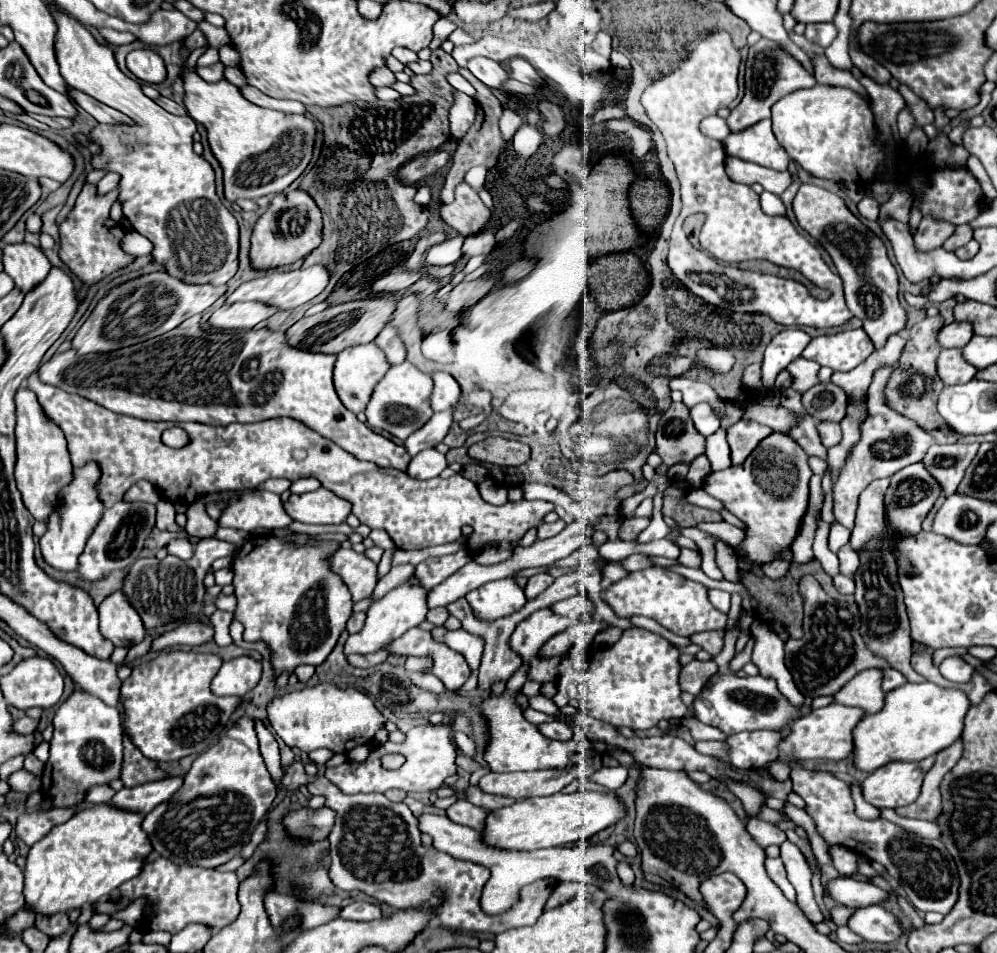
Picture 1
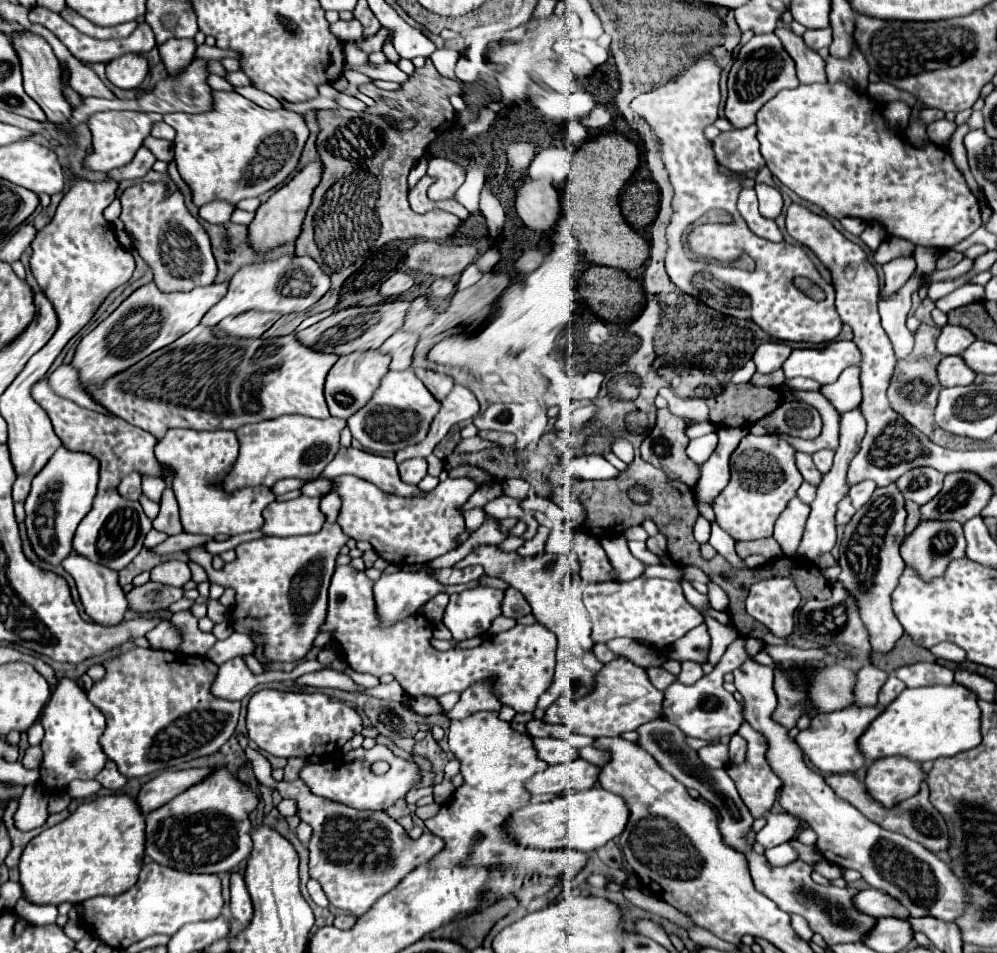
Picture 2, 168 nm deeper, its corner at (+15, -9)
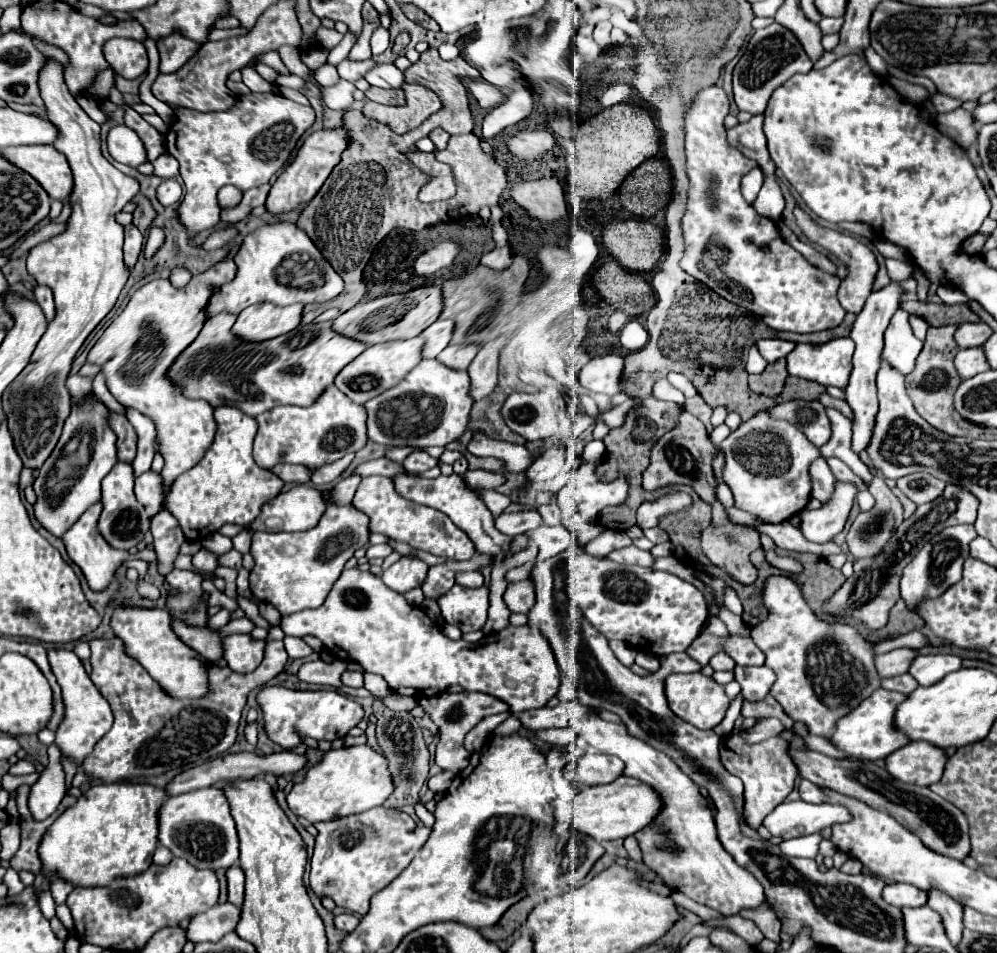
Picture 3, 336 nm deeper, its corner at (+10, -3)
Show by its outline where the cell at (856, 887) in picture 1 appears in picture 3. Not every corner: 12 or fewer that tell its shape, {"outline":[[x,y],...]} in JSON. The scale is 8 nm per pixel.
{"outline":[[888,884],[884,900],[892,906],[924,906],[928,894],[912,884]]}

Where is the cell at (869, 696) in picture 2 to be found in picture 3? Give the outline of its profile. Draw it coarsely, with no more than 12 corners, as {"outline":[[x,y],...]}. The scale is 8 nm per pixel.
{"outline":[[918,650],[876,656],[880,678],[906,674]]}

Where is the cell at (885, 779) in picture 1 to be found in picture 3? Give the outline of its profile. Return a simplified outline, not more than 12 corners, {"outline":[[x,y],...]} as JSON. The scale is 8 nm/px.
{"outline":[[914,740],[886,756],[906,784],[942,778],[948,754]]}

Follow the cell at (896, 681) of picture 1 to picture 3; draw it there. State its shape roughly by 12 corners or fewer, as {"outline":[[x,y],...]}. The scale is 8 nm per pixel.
{"outline":[[910,674],[884,678],[882,688],[910,694],[918,682]]}

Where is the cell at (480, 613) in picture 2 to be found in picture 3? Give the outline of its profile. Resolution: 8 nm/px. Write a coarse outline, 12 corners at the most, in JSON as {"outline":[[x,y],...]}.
{"outline":[[454,584],[438,598],[442,618],[466,632],[488,620],[488,588]]}

